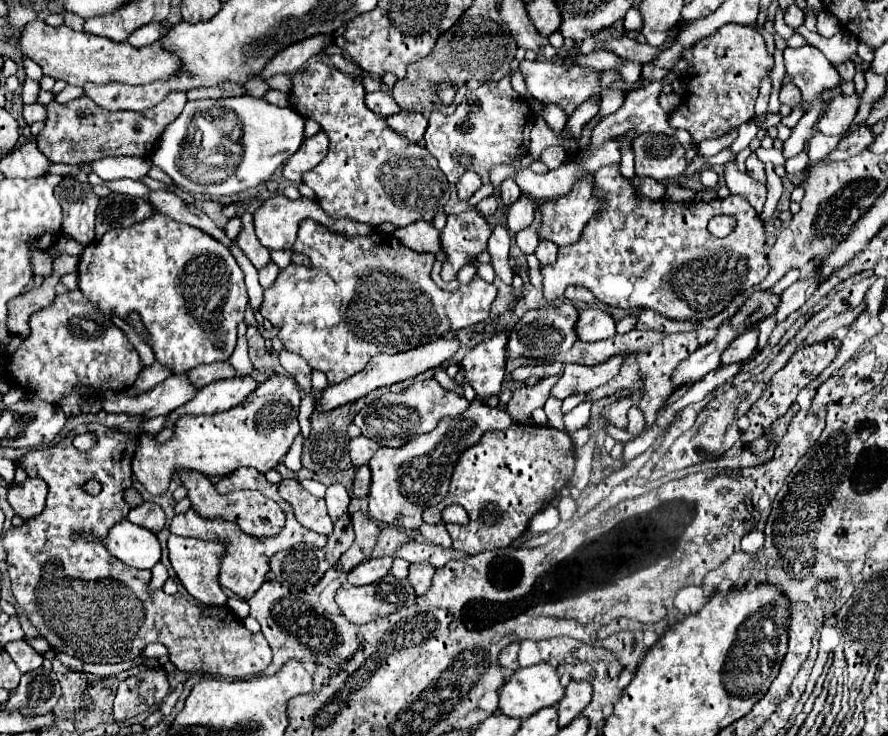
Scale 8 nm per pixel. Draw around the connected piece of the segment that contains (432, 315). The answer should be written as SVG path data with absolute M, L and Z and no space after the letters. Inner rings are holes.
M303 220L293 252L307 256L311 266L289 264L283 268L273 286L265 290L259 312L279 328L277 338L285 350L299 354L311 368L325 372L329 384L339 384L357 374L379 352L405 352L487 320L497 294L495 284L479 276L453 292L441 290L431 280L435 256L403 246L393 234L373 232L369 236L345 238L315 220ZM309 274L329 274L339 286L343 306L337 326L327 326L321 318L311 322L301 318L303 294L297 292L297 284L307 280Z

